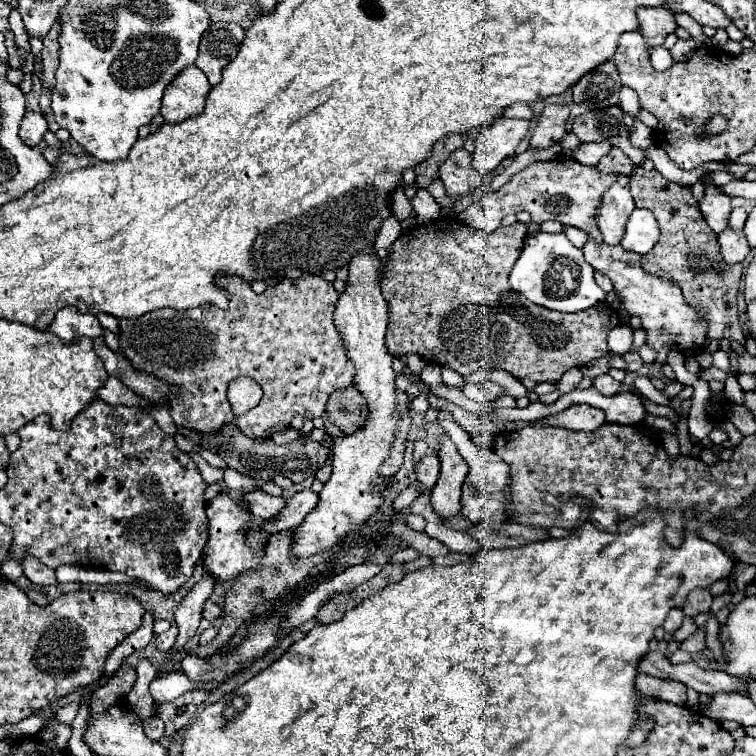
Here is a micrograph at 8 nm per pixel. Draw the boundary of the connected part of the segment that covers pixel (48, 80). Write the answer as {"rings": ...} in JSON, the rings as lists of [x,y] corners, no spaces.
{"rings":[[[56,25],[48,31],[48,35],[42,39],[44,49],[42,49],[42,65],[44,65],[44,87],[48,91],[54,89],[54,73],[56,73]]]}

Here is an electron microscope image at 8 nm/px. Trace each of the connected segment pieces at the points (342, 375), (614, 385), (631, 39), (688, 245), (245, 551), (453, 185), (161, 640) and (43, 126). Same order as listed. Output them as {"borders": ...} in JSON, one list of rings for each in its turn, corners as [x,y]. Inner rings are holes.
{"borders":[[[[218,275],[214,277],[214,283],[228,293],[228,309],[206,303],[188,311],[156,309],[138,319],[120,319],[120,351],[126,357],[136,357],[136,369],[152,373],[166,383],[184,387],[184,415],[172,415],[176,425],[194,431],[216,433],[216,429],[220,429],[224,423],[234,421],[242,433],[264,439],[276,431],[290,427],[294,413],[310,413],[312,417],[322,417],[328,397],[338,389],[354,385],[356,371],[346,355],[346,347],[342,345],[342,335],[334,325],[338,291],[332,287],[332,283],[320,275],[282,279],[276,287],[268,287],[262,295],[254,293],[250,283],[242,277]],[[236,377],[252,377],[264,391],[260,403],[242,417],[234,417],[232,405],[226,397],[228,383]]],[[[604,373],[604,375],[598,375],[598,377],[594,379],[594,387],[596,387],[602,395],[616,395],[616,393],[620,393],[622,383],[614,381],[608,373]]],[[[632,31],[632,33],[624,33],[620,37],[618,49],[648,49],[648,45],[644,45],[644,41],[642,41],[638,31]]],[[[638,167],[630,179],[630,189],[636,207],[646,207],[654,213],[660,223],[660,239],[656,247],[642,257],[642,267],[648,273],[656,273],[676,281],[682,287],[682,293],[690,305],[698,307],[710,323],[708,337],[710,339],[730,339],[738,343],[746,343],[746,337],[738,325],[738,307],[736,295],[742,281],[742,263],[724,265],[716,269],[720,257],[720,245],[716,233],[704,221],[698,201],[692,195],[692,189],[680,183],[672,183],[662,177],[658,171],[644,171]]],[[[220,493],[218,497],[214,497],[206,509],[206,515],[208,515],[208,531],[210,531],[210,537],[208,537],[208,543],[206,543],[206,549],[204,549],[204,567],[216,577],[216,579],[232,579],[236,577],[238,573],[242,571],[248,571],[248,569],[256,569],[262,561],[262,555],[264,551],[250,551],[244,543],[244,533],[248,531],[246,523],[250,519],[250,513],[246,509],[246,505],[238,499],[232,499],[224,493]]],[[[460,147],[454,153],[450,153],[450,157],[440,165],[438,175],[444,181],[448,195],[468,193],[484,183],[484,179],[472,169],[470,161],[472,155],[464,147]]],[[[172,625],[172,627],[170,627],[170,631],[166,631],[164,635],[158,635],[156,647],[158,647],[160,651],[168,651],[168,649],[176,643],[176,639],[178,639],[178,627],[176,627],[176,625]]],[[[28,111],[22,119],[22,125],[20,125],[20,137],[22,141],[26,141],[26,145],[30,147],[36,147],[44,133],[48,131],[48,123],[44,119],[42,113],[34,113],[34,111]]]]}

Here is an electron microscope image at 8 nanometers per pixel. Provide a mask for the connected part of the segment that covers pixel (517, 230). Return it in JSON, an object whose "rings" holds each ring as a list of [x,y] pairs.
{"rings":[[[442,217],[428,225],[404,231],[388,249],[388,261],[380,283],[384,299],[390,305],[390,323],[386,333],[388,353],[392,353],[392,357],[416,353],[426,363],[448,365],[462,375],[472,375],[484,369],[504,369],[518,377],[528,391],[538,383],[558,383],[568,369],[606,355],[606,337],[612,329],[610,307],[600,303],[578,313],[560,313],[532,305],[532,301],[510,289],[510,263],[518,261],[526,233],[528,227],[524,223],[484,233],[462,225],[458,219]]]}

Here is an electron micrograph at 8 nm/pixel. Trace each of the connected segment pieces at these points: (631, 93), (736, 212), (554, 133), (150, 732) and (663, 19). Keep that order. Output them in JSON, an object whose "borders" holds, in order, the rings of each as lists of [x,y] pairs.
{"borders":[[[[622,87],[622,91],[620,91],[620,107],[626,111],[626,113],[630,113],[632,117],[636,117],[638,113],[640,113],[640,103],[638,103],[638,93],[634,91],[634,89],[630,89],[630,87]]],[[[742,207],[732,209],[732,213],[730,213],[730,227],[732,229],[742,229],[742,225],[746,223],[746,217],[748,217],[748,213]]],[[[556,103],[556,105],[546,105],[544,113],[538,119],[538,125],[532,133],[530,147],[534,149],[546,149],[554,145],[562,135],[566,121],[570,117],[570,103]]],[[[150,717],[144,721],[144,731],[150,739],[160,739],[164,735],[165,725],[160,717]]],[[[638,9],[636,11],[640,21],[640,33],[648,41],[650,47],[658,47],[664,43],[666,35],[676,31],[674,13],[670,9]]]]}

